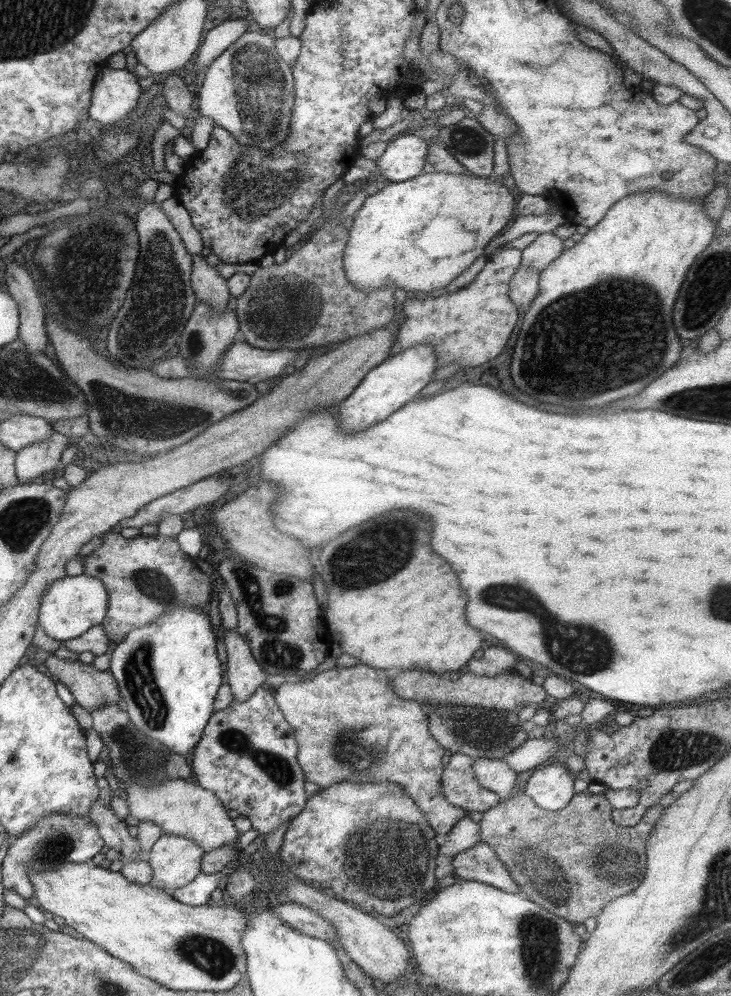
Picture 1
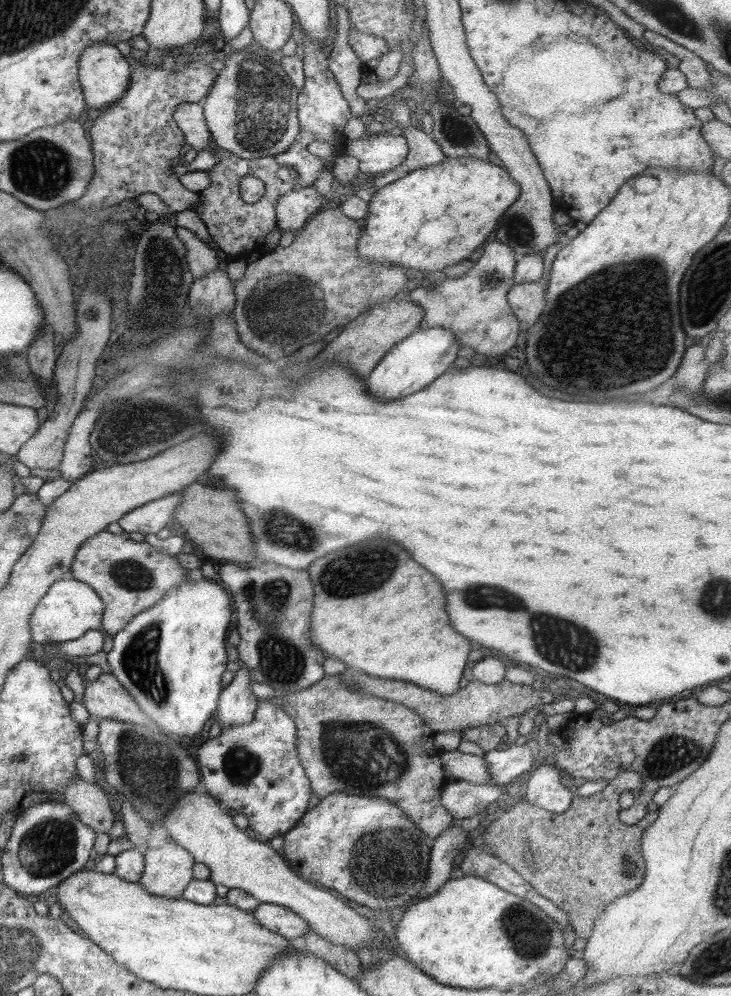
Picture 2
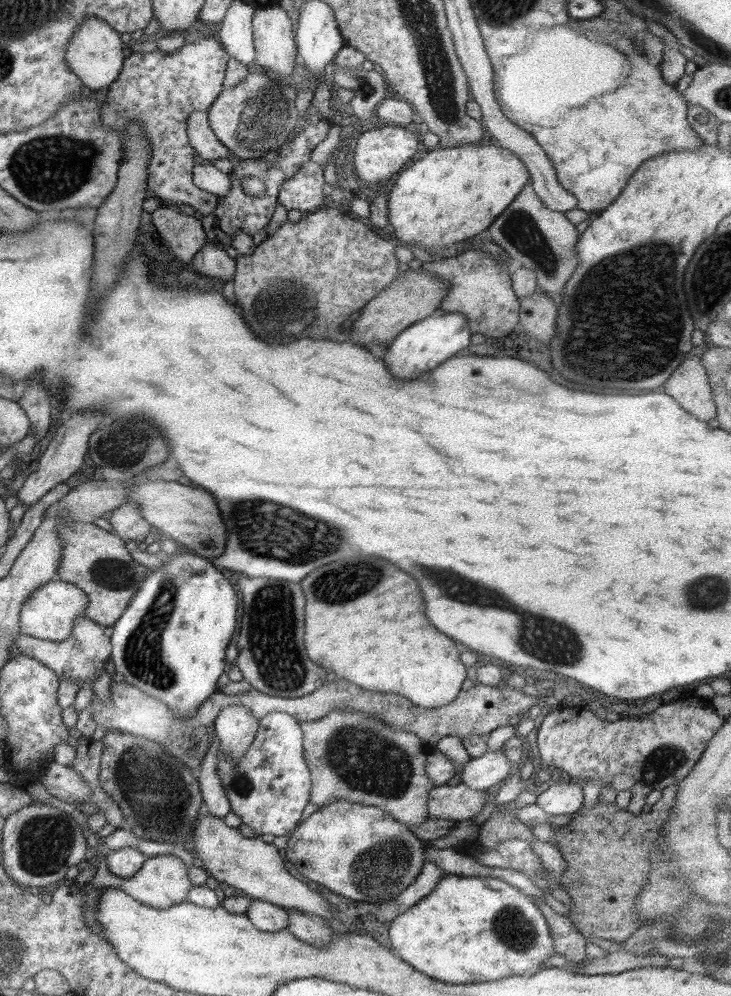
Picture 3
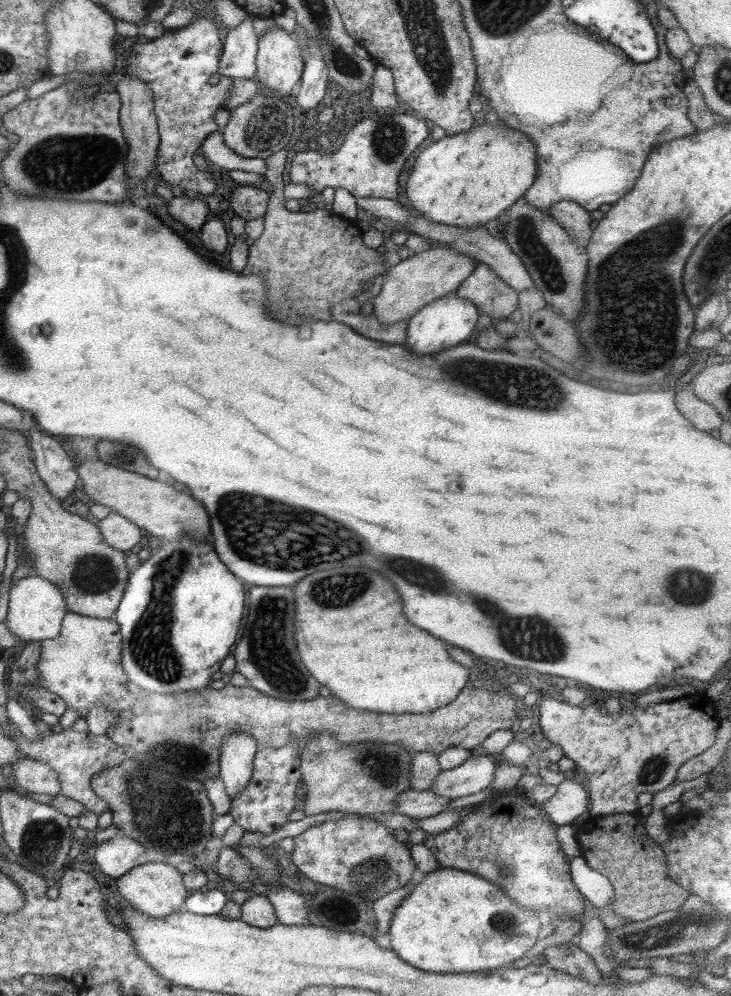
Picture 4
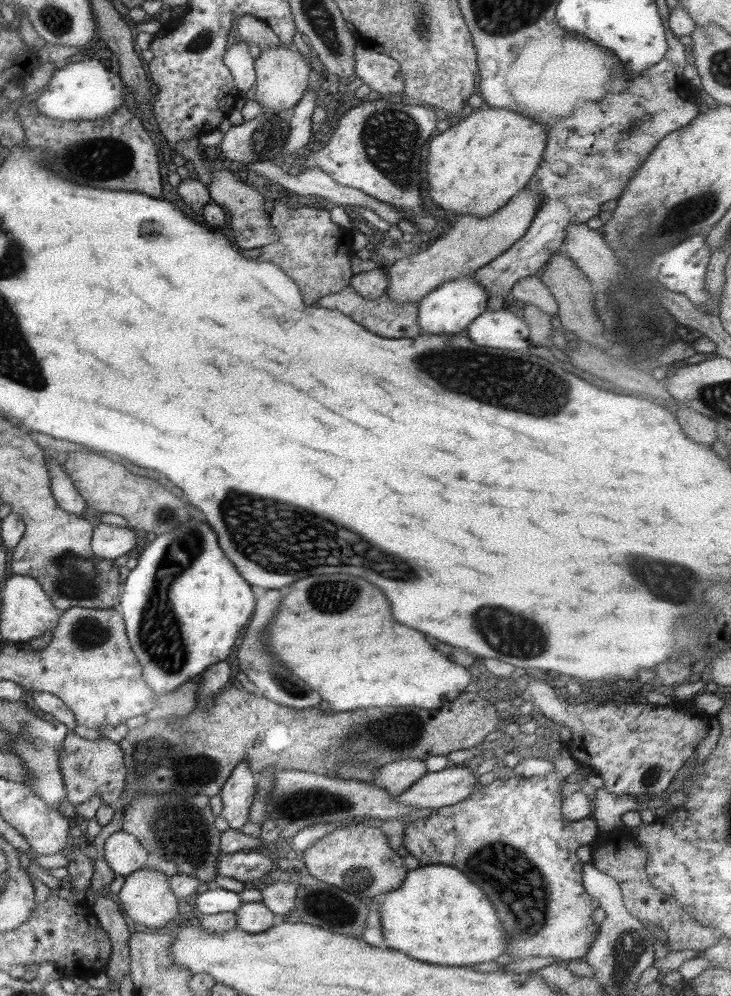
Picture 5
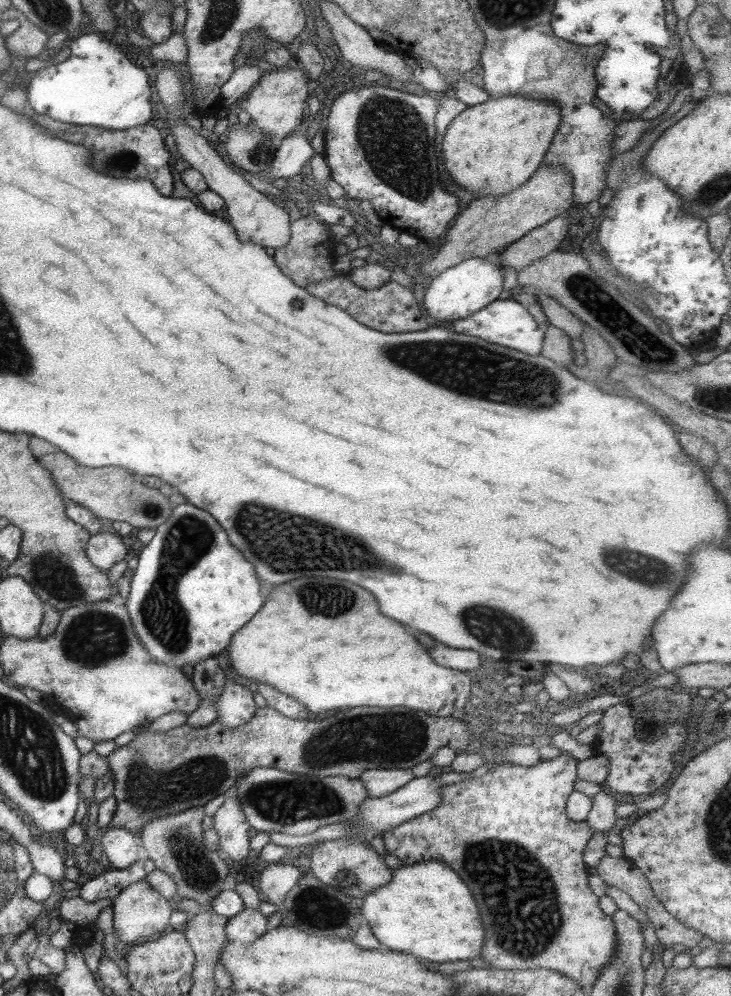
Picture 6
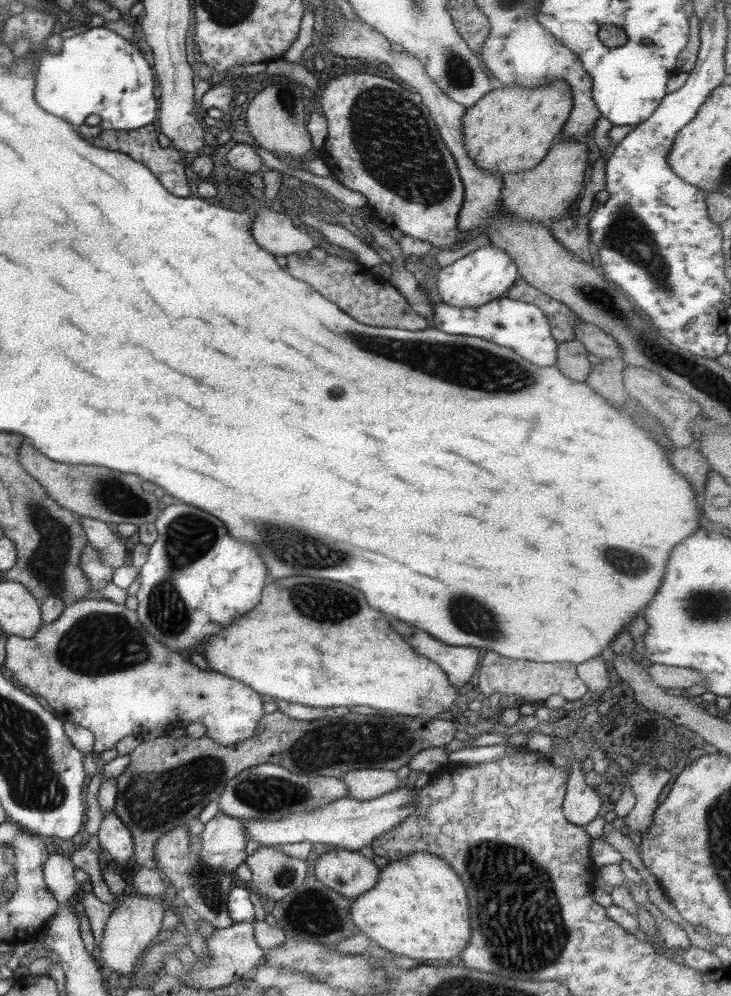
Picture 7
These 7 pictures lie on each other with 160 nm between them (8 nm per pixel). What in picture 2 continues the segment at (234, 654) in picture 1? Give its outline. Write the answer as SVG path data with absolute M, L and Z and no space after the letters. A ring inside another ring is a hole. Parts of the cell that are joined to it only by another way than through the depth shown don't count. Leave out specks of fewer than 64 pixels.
M241 663L233 674L233 680L219 693L215 714L220 727L241 726L253 720L258 700L250 690L252 680L247 670L248 668Z

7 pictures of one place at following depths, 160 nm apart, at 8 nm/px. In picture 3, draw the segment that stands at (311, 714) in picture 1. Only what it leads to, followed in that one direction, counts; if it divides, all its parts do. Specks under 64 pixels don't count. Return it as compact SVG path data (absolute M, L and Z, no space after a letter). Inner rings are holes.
M331 710L319 720L301 723L300 729L305 764L310 772L309 803L323 808L323 805L333 801L346 800L375 806L405 827L419 827L429 819L426 804L434 784L425 772L425 756L431 754L433 748L421 744L415 733L394 729L376 718L349 710Z

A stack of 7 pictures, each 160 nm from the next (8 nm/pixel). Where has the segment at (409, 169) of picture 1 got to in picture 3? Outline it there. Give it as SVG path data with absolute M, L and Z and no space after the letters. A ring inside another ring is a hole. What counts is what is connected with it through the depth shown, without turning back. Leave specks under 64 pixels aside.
M373 123L368 125L365 132L358 136L353 153L353 164L357 176L365 182L383 184L394 173L401 171L417 150L417 137L414 127ZM381 126L381 128L377 128Z

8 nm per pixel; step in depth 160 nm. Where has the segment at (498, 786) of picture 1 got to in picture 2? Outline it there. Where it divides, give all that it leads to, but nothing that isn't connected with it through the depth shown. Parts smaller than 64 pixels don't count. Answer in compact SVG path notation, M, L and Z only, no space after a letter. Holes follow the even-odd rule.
M457 750L442 752L439 756L442 768L451 774L452 780L461 779L473 784L488 784L488 764L482 756L461 754Z

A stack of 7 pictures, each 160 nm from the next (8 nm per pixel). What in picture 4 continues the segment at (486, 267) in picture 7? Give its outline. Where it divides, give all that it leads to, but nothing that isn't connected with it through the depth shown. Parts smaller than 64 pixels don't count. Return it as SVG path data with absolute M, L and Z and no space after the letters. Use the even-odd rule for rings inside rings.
M453 292L441 295L407 320L407 334L402 345L416 356L425 356L468 342L475 334L475 322L479 316L476 310L477 307L474 304L464 298L459 298Z

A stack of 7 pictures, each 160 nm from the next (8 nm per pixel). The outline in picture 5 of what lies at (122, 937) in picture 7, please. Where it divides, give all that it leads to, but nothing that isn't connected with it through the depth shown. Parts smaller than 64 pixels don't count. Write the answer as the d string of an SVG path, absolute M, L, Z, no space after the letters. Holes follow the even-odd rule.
M142 867L123 879L122 887L117 893L119 907L125 916L127 922L132 924L137 922L147 929L157 929L165 925L173 918L178 918L177 900L178 898L169 888L170 876L155 869L146 869Z

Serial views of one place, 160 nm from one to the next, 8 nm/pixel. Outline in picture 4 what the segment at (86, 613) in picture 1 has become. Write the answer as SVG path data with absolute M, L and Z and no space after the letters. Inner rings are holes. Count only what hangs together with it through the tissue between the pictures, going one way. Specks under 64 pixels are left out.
M35 574L18 580L8 590L6 619L3 621L5 629L11 632L14 641L25 643L43 639L53 639L60 631L62 618L67 612L62 592L51 581Z

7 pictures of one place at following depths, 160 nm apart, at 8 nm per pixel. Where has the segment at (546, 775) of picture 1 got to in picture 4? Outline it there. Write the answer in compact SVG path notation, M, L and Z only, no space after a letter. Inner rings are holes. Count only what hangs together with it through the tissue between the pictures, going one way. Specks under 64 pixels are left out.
M576 779L562 780L555 793L542 802L543 813L553 825L574 825L588 810L585 785Z

